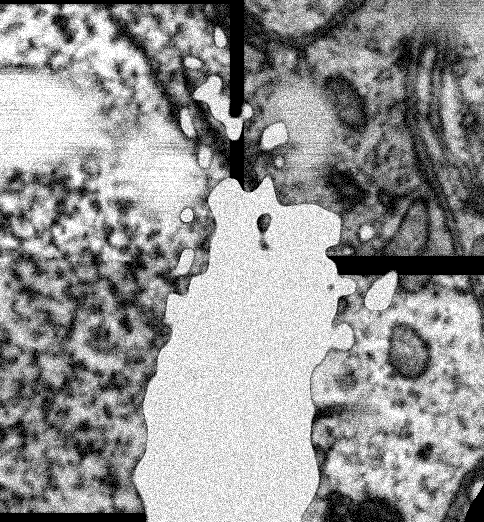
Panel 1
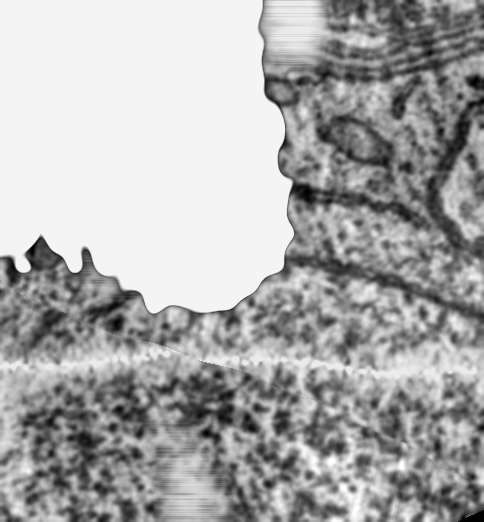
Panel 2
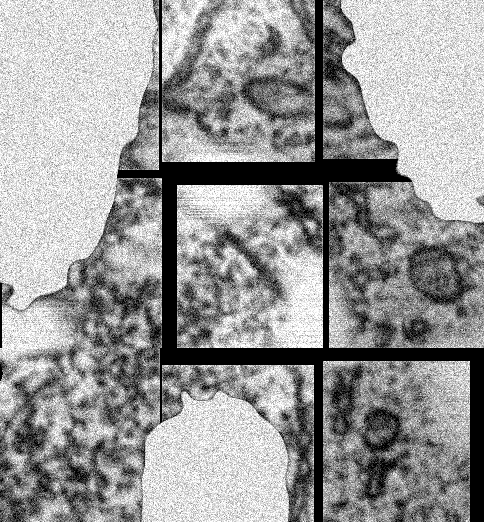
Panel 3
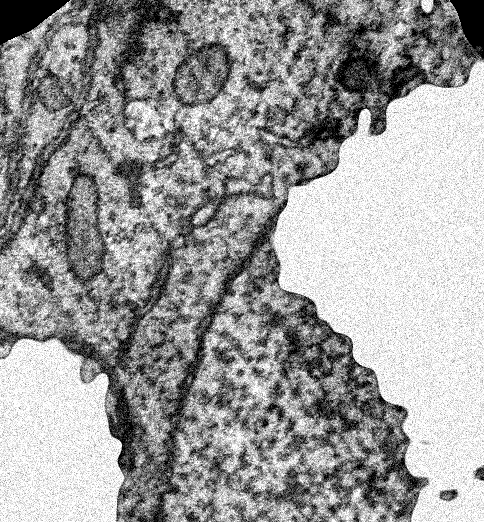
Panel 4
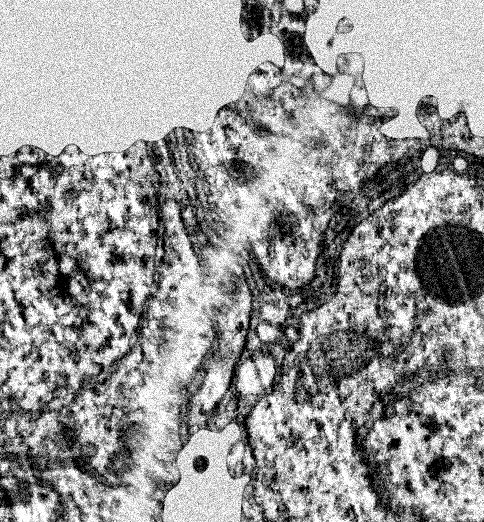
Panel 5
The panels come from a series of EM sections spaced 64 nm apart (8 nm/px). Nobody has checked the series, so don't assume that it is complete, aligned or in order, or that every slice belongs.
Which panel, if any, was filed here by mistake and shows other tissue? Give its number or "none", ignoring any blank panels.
5

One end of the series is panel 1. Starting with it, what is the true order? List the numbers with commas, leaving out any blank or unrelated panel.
1, 2, 3, 4

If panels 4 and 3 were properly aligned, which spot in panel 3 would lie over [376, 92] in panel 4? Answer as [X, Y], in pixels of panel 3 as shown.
[356, 447]

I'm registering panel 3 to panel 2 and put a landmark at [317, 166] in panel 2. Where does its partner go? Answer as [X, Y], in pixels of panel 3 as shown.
[274, 142]

